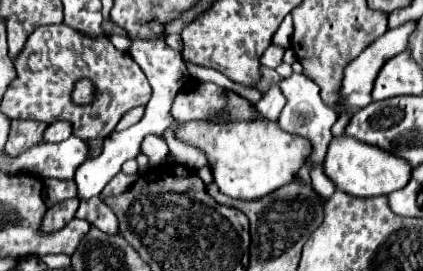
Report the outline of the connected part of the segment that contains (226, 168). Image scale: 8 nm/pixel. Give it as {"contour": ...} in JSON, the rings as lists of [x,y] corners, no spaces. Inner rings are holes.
{"contour":[[[264,118],[230,124],[188,122],[178,128],[178,136],[206,152],[220,192],[236,200],[256,200],[268,192],[274,192],[282,184],[292,182],[312,154],[310,140],[284,132],[278,122]]]}

